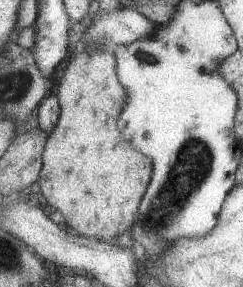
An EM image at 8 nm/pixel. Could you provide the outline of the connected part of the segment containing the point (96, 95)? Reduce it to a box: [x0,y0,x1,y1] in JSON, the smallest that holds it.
[41,47,154,241]

